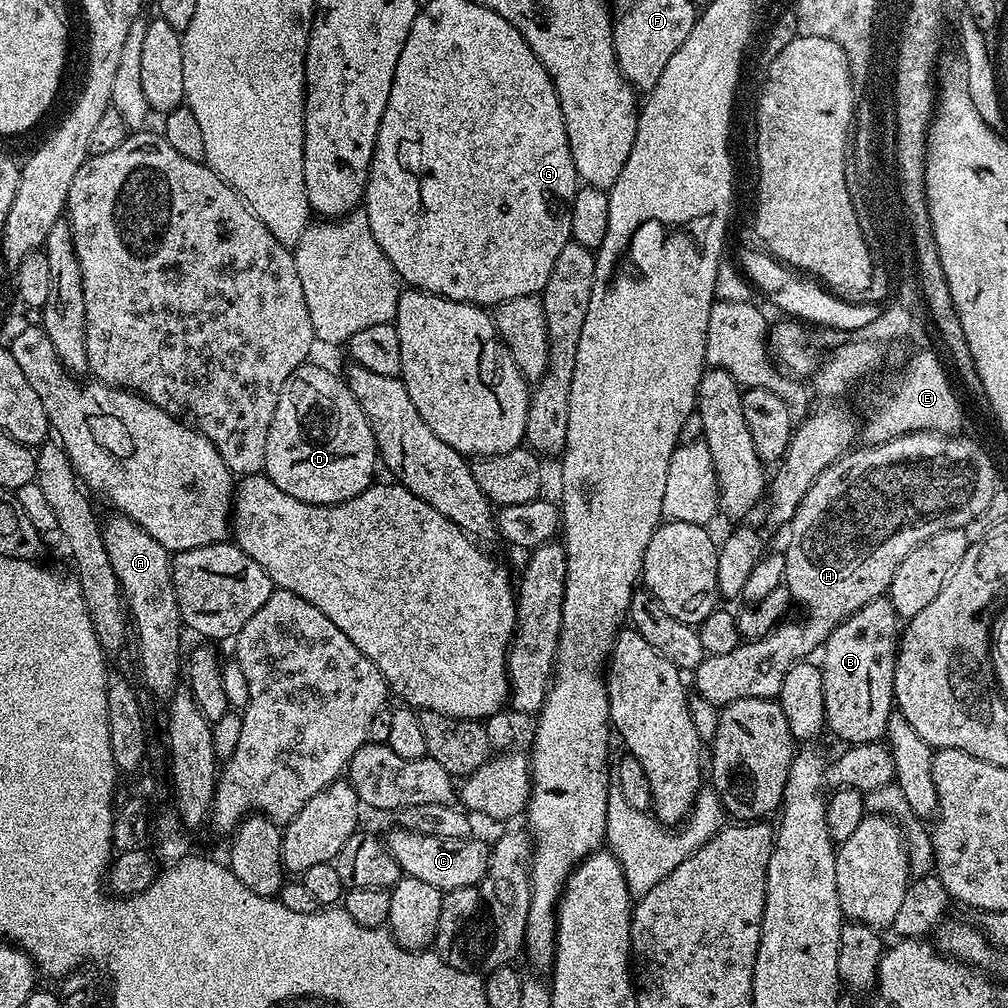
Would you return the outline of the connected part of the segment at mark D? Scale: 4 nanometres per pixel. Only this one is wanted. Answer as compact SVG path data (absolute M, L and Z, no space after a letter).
M306 362L302 366L298 366L298 370L294 370L294 374L290 374L290 378L286 378L286 386L282 386L282 394L278 398L274 418L270 422L270 434L266 438L266 458L264 459L263 475L269 476L274 482L274 486L278 486L278 490L286 490L286 494L290 494L290 498L298 498L307 504L337 504L362 494L362 490L366 490L373 484L375 476L372 475L375 474L376 468L378 469L376 439L370 430L370 422L366 418L362 406L358 406L358 402L348 388L347 383L341 377L339 380L330 369L312 363Z

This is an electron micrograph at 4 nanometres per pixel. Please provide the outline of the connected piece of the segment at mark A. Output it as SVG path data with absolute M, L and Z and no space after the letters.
M112 514L108 521L106 519L103 521L102 531L110 566L114 566L120 591L126 597L126 612L134 629L140 676L154 695L171 697L178 687L176 679L181 679L182 676L182 652L180 656L182 621L178 598L172 585L170 554L129 516Z

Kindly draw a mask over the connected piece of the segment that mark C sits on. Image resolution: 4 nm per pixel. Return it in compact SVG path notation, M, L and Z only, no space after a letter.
M399 826L393 829L388 840L386 839L386 847L405 876L422 878L422 882L430 882L430 886L445 893L458 886L479 885L480 879L486 874L490 848L487 843L476 840L477 838L459 840L418 834Z

